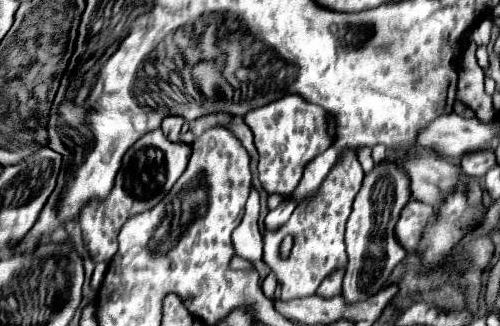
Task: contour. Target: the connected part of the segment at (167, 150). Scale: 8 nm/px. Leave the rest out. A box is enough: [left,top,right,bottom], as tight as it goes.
[80,130,190,263]

